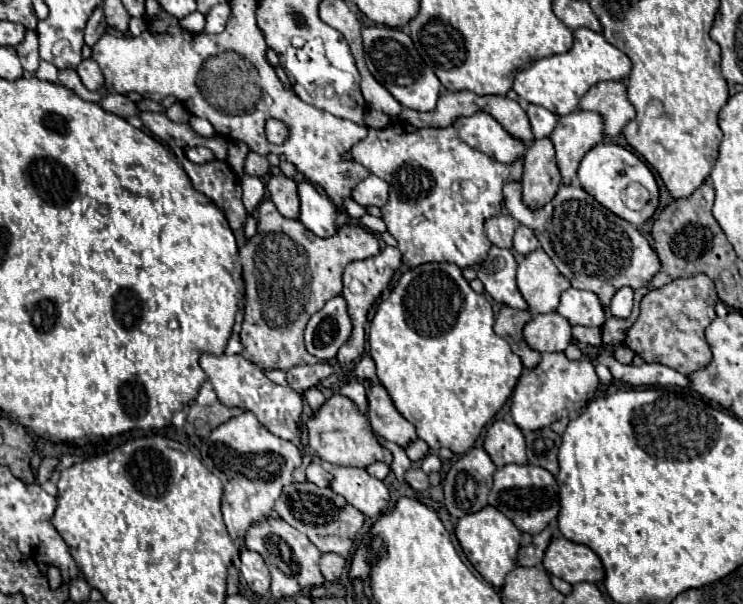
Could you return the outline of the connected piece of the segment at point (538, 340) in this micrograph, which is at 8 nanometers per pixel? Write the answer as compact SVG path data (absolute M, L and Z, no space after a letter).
M559 313L535 315L523 329L527 345L539 353L543 351L565 351L571 343L571 325Z

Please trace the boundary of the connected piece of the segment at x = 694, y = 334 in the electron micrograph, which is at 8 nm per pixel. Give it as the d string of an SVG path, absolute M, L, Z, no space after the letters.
M707 275L675 279L665 287L649 291L641 301L641 315L625 337L625 345L647 363L663 363L679 373L695 373L711 363L705 327L715 319L717 291Z

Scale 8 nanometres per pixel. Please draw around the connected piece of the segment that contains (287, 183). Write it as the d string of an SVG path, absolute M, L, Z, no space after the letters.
M273 175L267 183L269 197L277 211L287 219L299 219L299 193L297 183L285 175Z

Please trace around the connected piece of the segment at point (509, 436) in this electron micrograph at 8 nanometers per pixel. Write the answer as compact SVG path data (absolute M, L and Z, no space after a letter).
M493 421L485 433L483 447L485 451L489 451L489 457L497 467L527 461L525 437L515 423Z

